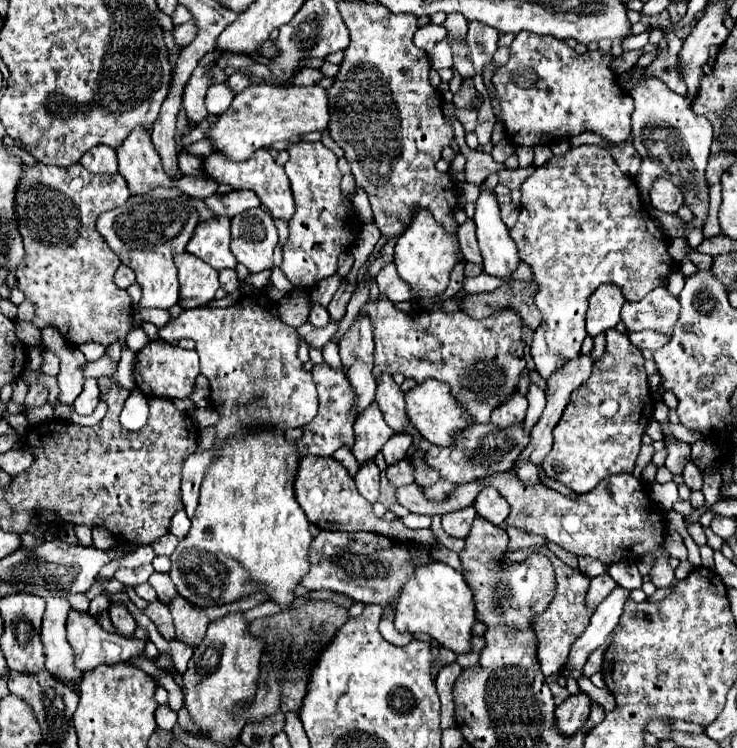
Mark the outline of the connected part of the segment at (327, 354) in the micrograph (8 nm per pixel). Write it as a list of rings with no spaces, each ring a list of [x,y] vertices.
[[[329,340],[325,346],[323,346],[323,358],[325,358],[325,362],[329,364],[329,366],[333,366],[333,368],[339,368],[341,366],[341,358],[339,358],[339,346],[333,342],[333,340]]]

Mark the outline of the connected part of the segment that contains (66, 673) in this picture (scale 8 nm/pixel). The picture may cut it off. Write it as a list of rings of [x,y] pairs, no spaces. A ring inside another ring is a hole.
[[[47,598],[47,608],[41,626],[41,642],[47,654],[47,672],[73,688],[79,686],[83,674],[73,666],[73,650],[65,638],[65,622],[69,610],[71,604],[65,598]]]

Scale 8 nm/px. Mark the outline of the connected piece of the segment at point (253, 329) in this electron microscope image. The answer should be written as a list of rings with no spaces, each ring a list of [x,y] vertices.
[[[267,288],[247,294],[247,304],[237,302],[229,308],[193,308],[183,310],[175,320],[169,320],[159,336],[167,342],[191,338],[197,342],[201,358],[201,374],[211,384],[211,406],[219,412],[221,420],[215,424],[213,448],[191,454],[183,464],[183,504],[191,518],[197,508],[199,486],[207,468],[217,458],[217,450],[233,436],[245,436],[259,430],[289,430],[309,424],[319,408],[319,398],[311,374],[305,372],[297,358],[299,336],[291,326],[279,320],[277,304],[267,298]]]

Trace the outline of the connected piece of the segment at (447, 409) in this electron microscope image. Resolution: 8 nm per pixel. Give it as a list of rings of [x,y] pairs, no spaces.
[[[425,380],[405,392],[405,410],[411,420],[411,424],[419,430],[423,438],[427,438],[431,444],[437,446],[451,446],[453,444],[453,432],[459,432],[467,426],[471,426],[467,414],[457,406],[455,398],[449,392],[449,386],[439,380]]]

